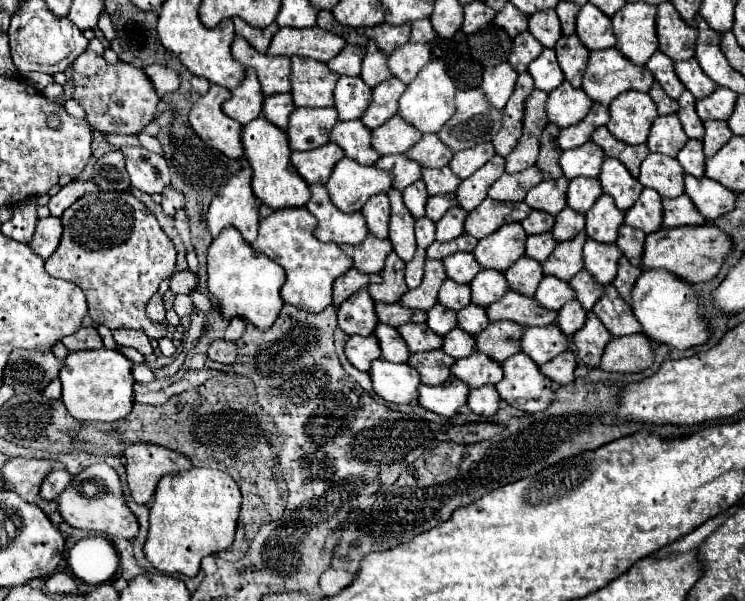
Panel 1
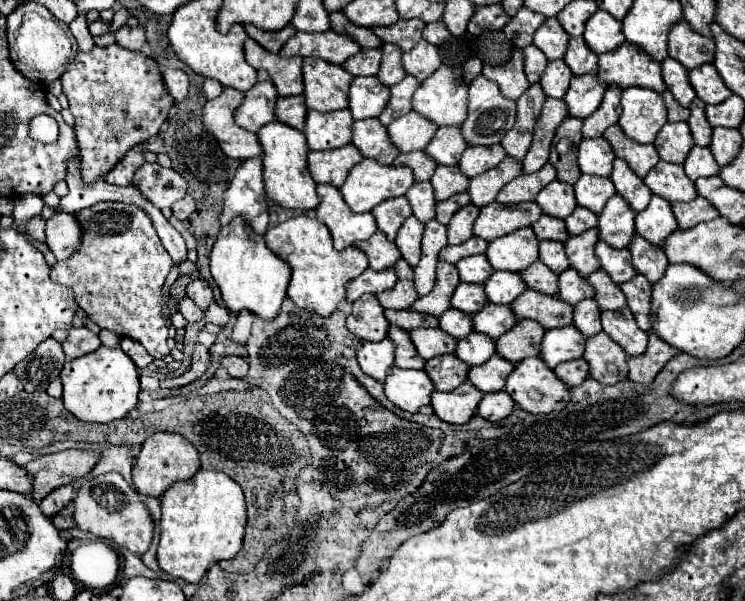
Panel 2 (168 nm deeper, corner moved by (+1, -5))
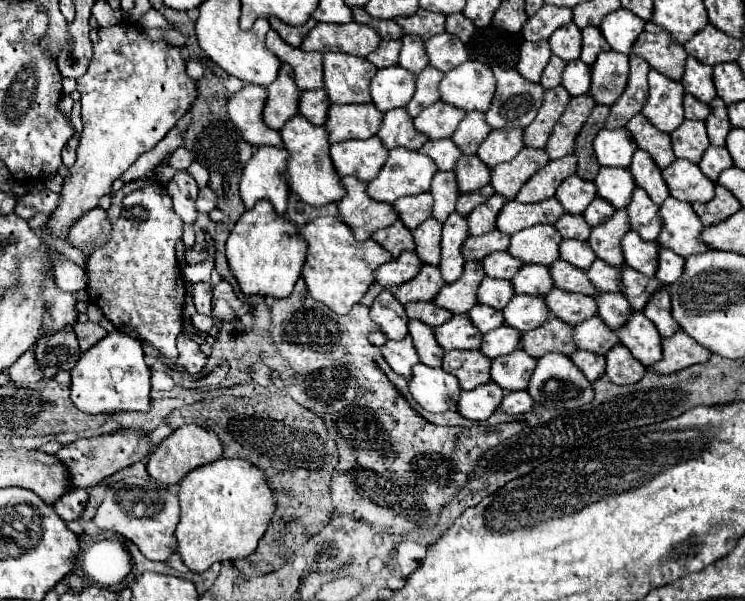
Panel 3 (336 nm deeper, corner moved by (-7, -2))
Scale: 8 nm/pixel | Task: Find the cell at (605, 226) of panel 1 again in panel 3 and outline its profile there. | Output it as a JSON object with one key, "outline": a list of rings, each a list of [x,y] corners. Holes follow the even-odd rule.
{"outline":[[[635,188],[633,198],[627,206],[627,216],[631,230],[635,230],[643,240],[657,240],[661,230],[661,220],[657,218],[657,206],[645,194],[645,190]]]}

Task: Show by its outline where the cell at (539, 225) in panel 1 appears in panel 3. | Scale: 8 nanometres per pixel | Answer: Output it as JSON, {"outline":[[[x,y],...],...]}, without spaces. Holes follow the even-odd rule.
{"outline":[[[563,214],[555,222],[555,228],[563,238],[575,238],[575,240],[587,240],[589,238],[589,230],[591,230],[583,222],[583,216],[571,216],[571,214]]]}

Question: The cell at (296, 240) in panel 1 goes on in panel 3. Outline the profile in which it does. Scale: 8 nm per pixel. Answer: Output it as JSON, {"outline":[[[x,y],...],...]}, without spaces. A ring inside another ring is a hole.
{"outline":[[[321,216],[299,228],[299,236],[307,242],[307,262],[303,266],[305,286],[317,302],[323,302],[335,314],[347,314],[357,304],[373,282],[373,272],[391,260],[391,254],[383,250],[371,238],[357,242],[353,232],[337,216]]]}

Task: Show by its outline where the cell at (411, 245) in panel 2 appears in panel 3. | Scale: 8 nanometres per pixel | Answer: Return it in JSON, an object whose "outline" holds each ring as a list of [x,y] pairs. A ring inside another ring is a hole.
{"outline":[[[435,218],[425,220],[413,230],[413,240],[415,240],[415,254],[421,258],[421,262],[437,266],[439,258],[439,240],[441,240],[441,222]]]}

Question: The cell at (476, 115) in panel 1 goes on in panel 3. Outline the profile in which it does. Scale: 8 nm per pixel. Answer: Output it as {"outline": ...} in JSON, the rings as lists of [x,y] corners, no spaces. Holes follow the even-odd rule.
{"outline":[[[493,70],[497,80],[497,90],[489,110],[485,112],[485,122],[491,130],[507,128],[527,128],[543,102],[543,86],[525,82],[517,70]]]}

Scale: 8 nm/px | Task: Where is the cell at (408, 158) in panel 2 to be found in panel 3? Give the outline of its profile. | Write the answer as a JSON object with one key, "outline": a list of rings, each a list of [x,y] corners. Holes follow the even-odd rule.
{"outline":[[[443,138],[443,140],[429,140],[427,144],[423,144],[419,148],[421,154],[429,156],[437,170],[453,170],[457,158],[461,156],[461,152],[457,150],[457,146],[451,142],[451,138]]]}

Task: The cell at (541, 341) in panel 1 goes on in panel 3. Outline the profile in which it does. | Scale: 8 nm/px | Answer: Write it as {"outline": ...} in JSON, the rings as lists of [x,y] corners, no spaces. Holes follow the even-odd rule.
{"outline":[[[593,316],[573,326],[573,342],[579,350],[587,350],[593,354],[605,354],[611,346],[619,342],[619,338],[613,334],[613,330],[601,324],[601,318]]]}

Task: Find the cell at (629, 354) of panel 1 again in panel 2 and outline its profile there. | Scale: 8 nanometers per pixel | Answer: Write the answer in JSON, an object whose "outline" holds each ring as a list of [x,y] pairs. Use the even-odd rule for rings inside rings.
{"outline":[[[653,331],[649,333],[649,347],[641,357],[629,357],[629,379],[637,383],[653,383],[655,375],[665,367],[665,363],[677,357],[681,351],[673,349],[669,343],[661,341]]]}

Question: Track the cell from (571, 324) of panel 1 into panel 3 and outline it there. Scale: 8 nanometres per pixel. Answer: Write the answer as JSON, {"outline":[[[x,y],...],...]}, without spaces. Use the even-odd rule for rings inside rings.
{"outline":[[[603,292],[595,298],[597,302],[597,316],[611,328],[615,330],[629,318],[629,302],[625,302],[625,296],[621,292]]]}

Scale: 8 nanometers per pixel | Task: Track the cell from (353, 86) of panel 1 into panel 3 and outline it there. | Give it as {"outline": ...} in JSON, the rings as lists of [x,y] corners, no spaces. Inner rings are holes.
{"outline":[[[399,66],[381,68],[371,80],[371,98],[381,112],[405,106],[413,96],[413,90],[415,74],[409,74],[409,70],[401,70]]]}

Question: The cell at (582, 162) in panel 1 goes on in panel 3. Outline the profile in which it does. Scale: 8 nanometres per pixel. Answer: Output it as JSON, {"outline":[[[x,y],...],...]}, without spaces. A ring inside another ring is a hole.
{"outline":[[[625,128],[617,130],[599,130],[593,140],[593,150],[601,166],[607,168],[627,168],[631,162],[637,144],[633,142],[631,134]]]}

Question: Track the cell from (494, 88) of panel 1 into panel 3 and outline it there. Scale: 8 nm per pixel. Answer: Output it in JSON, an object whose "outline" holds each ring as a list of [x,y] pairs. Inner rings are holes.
{"outline":[[[547,40],[541,42],[523,42],[519,50],[519,60],[515,64],[515,70],[529,82],[539,82],[541,70],[545,68],[545,62],[549,62],[551,48]]]}

